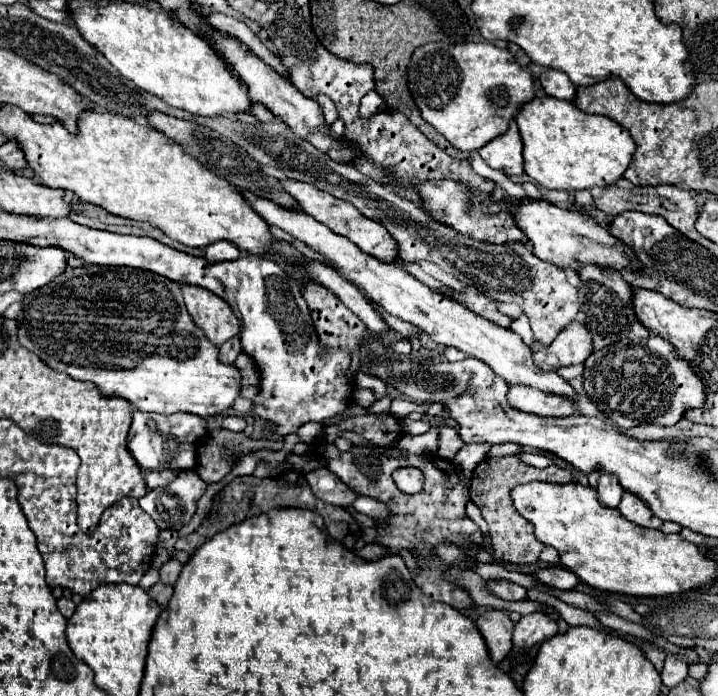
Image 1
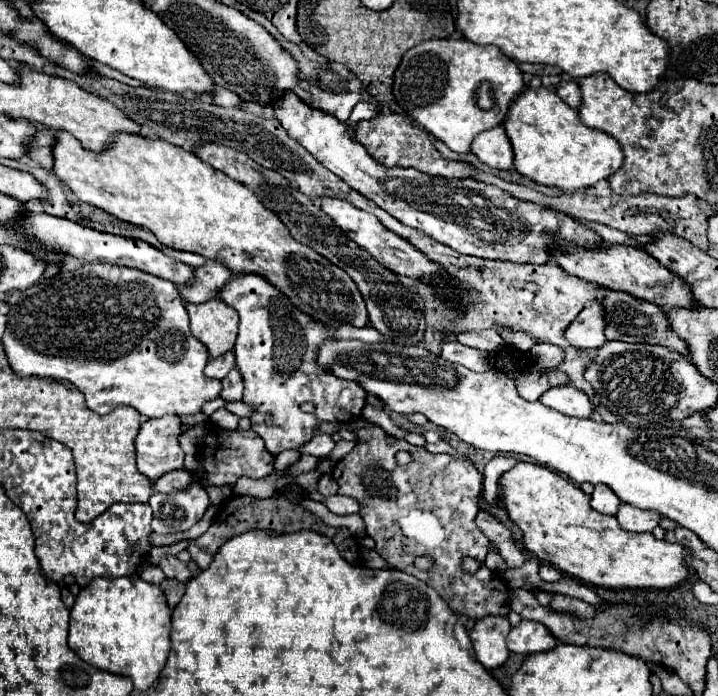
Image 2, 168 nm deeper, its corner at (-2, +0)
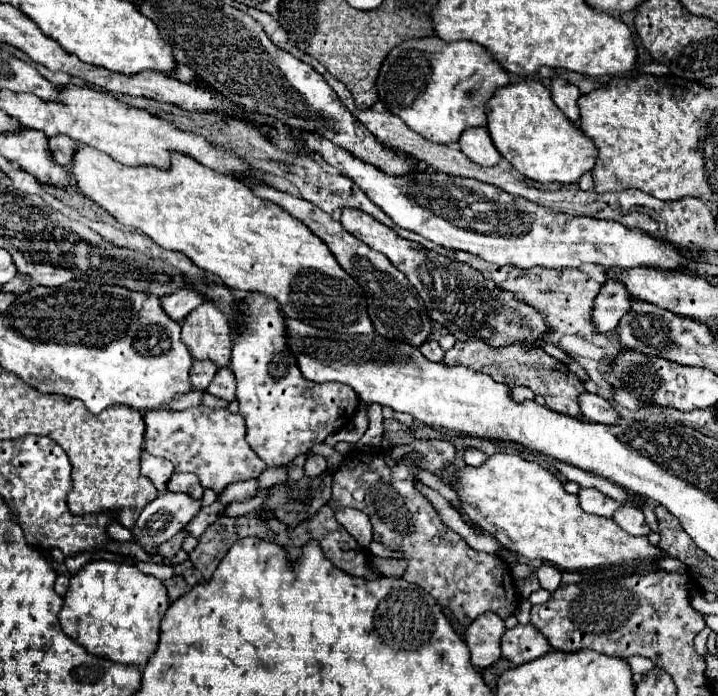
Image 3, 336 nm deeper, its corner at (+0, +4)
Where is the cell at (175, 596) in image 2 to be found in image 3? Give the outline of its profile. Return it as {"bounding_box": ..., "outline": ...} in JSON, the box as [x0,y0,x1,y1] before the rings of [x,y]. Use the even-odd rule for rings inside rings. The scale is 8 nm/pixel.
{"bounding_box":[164,575,190,601],"outline":[[[174,575],[172,579],[164,581],[164,585],[166,585],[166,589],[168,589],[168,597],[170,597],[170,601],[176,601],[178,597],[182,597],[182,595],[190,589],[190,585],[184,581],[182,575]]]}

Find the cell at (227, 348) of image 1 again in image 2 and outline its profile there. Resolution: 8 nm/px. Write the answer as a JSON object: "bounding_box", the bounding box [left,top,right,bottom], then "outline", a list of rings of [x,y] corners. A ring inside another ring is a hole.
{"bounding_box":[204,351,236,379],"outline":[[[228,351],[222,357],[210,359],[208,367],[204,367],[204,375],[210,377],[210,379],[224,379],[230,373],[230,369],[234,369],[234,363],[236,363],[234,353]]]}

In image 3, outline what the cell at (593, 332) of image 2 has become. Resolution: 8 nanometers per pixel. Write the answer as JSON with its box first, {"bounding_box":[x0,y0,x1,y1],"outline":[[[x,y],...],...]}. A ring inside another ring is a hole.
{"bounding_box":[592,281,630,333],"outline":[[[606,281],[594,301],[592,323],[598,331],[608,333],[618,325],[620,317],[628,309],[630,309],[630,295],[624,289],[624,285],[618,281]]]}

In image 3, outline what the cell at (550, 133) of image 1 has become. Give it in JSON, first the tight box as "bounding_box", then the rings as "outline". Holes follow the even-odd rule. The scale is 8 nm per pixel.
{"bounding_box":[486,79,598,185],"outline":[[[522,79],[500,87],[486,105],[488,133],[500,151],[520,175],[540,183],[574,185],[584,173],[594,169],[598,147],[582,135],[582,131],[566,119],[560,107],[552,101],[550,91],[534,79]]]}

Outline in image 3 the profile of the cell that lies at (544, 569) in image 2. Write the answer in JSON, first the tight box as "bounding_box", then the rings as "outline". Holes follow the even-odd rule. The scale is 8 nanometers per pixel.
{"bounding_box":[536,563,560,593],"outline":[[[544,563],[544,565],[536,571],[536,575],[538,575],[540,585],[542,585],[546,591],[552,593],[552,591],[558,589],[558,585],[560,585],[560,571],[558,571],[554,565]]]}

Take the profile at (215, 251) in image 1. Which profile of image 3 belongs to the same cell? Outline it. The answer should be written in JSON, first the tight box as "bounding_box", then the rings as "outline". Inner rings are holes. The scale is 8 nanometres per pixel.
{"bounding_box":[162,287,204,321],"outline":[[[180,287],[178,291],[162,297],[162,305],[166,307],[164,311],[170,313],[170,317],[176,321],[182,321],[200,303],[204,303],[204,295],[194,291],[194,287]]]}

